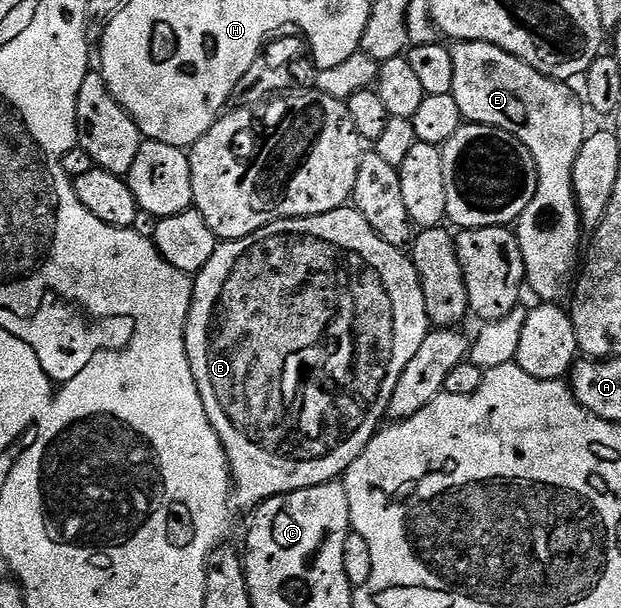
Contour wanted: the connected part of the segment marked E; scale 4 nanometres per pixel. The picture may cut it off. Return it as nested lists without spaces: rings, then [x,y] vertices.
[[[462,41],[452,49],[454,59],[454,87],[451,94],[458,103],[460,116],[465,122],[473,125],[489,125],[498,127],[510,135],[514,135],[534,155],[534,163],[538,167],[538,191],[534,191],[534,199],[530,199],[530,207],[522,211],[519,221],[515,222],[514,232],[522,247],[522,263],[524,264],[524,279],[529,290],[540,296],[544,303],[556,303],[564,292],[569,292],[573,280],[572,268],[576,265],[576,256],[581,256],[580,204],[576,202],[574,191],[574,167],[584,146],[585,106],[581,98],[568,90],[569,86],[562,81],[553,81],[544,77],[537,69],[531,69],[524,61],[514,55],[502,51],[496,45],[485,41]]]

